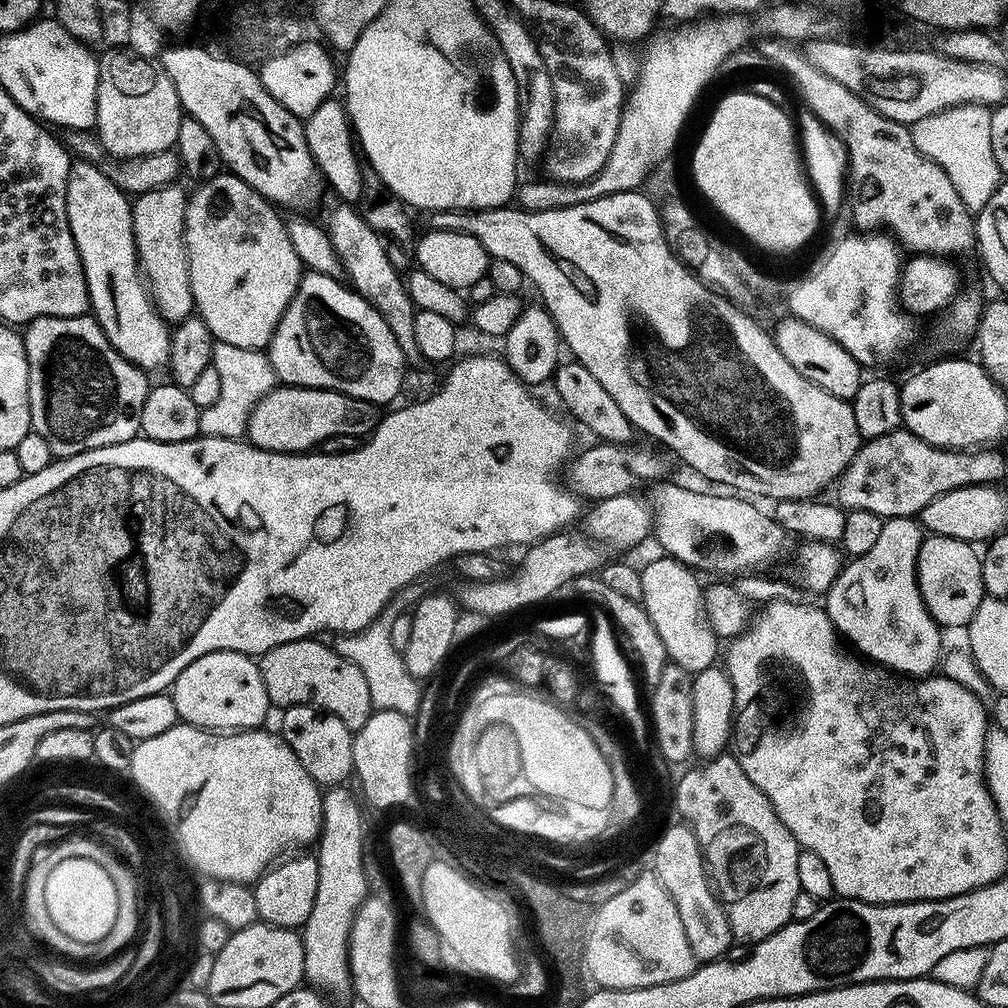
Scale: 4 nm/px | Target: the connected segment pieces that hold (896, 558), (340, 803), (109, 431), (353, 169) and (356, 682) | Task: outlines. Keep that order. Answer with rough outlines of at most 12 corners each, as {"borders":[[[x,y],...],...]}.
{"borders":[[[887,517],[822,601],[865,661],[935,673],[919,519]],[[329,787],[302,926],[304,980],[344,996],[348,939],[370,895],[364,816]],[[95,316],[22,335],[53,457],[137,439],[149,373]],[[330,98],[303,121],[323,183],[345,204],[364,192],[348,109]],[[331,643],[260,653],[269,705],[334,714],[355,734],[370,686]]]}

